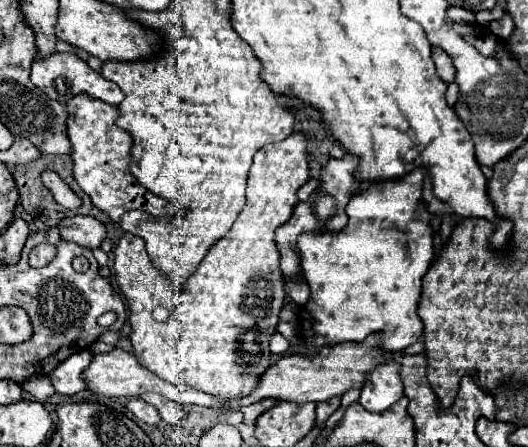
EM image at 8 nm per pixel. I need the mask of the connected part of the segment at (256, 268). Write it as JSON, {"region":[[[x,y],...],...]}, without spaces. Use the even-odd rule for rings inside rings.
{"region":[[[293,132],[277,144],[263,146],[253,160],[247,184],[247,204],[237,216],[233,228],[211,246],[197,270],[185,284],[175,286],[147,256],[141,236],[125,232],[115,246],[113,276],[121,288],[131,322],[131,342],[137,360],[169,382],[189,384],[197,390],[217,394],[221,398],[241,398],[249,394],[263,370],[273,364],[275,356],[269,352],[269,336],[277,328],[279,310],[285,302],[285,280],[279,270],[279,250],[275,246],[275,230],[285,224],[297,204],[297,190],[309,180],[311,166],[307,154],[309,140],[303,132]]]}

